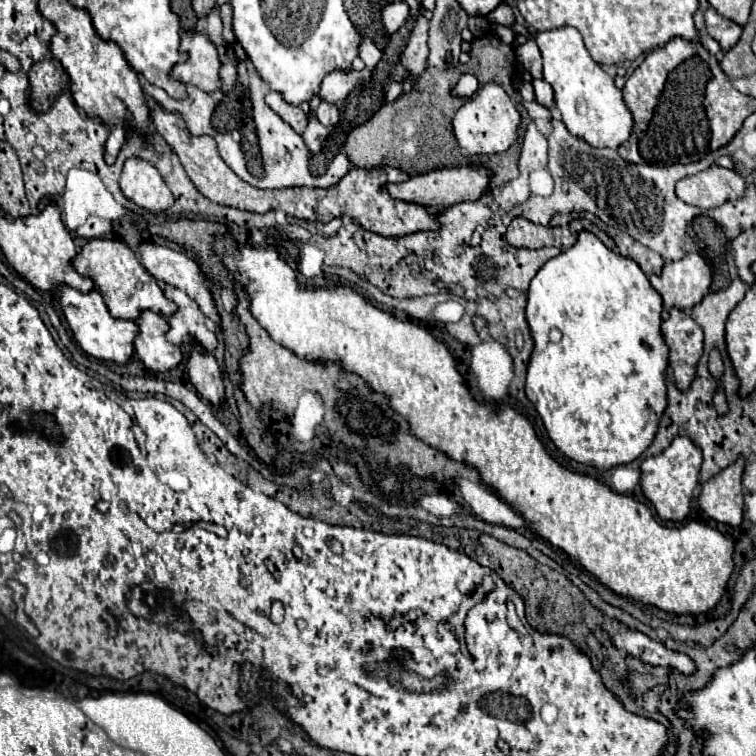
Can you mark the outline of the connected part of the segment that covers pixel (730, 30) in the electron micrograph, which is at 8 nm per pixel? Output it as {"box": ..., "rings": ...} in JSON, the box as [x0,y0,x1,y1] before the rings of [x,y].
{"box":[706,8,742,50],"rings":[[[714,8],[706,10],[706,30],[724,50],[732,48],[742,34],[742,26],[728,18],[722,18]]]}

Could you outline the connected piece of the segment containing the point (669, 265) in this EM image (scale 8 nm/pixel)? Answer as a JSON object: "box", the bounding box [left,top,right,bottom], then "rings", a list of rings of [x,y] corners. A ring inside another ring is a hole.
{"box":[649,252,712,320],"rings":[[[694,252],[682,260],[666,262],[662,272],[658,275],[652,274],[649,281],[664,300],[662,318],[666,320],[672,306],[680,310],[690,310],[709,293],[712,269],[698,252]]]}

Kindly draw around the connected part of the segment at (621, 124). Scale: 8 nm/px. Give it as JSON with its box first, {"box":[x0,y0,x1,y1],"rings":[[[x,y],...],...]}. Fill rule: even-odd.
{"box":[536,26,632,148],"rings":[[[572,26],[546,30],[536,34],[536,42],[542,52],[544,80],[554,88],[556,108],[566,128],[600,148],[618,148],[626,142],[632,132],[632,114],[622,100],[622,92],[614,86],[614,80],[588,54],[580,32]]]}

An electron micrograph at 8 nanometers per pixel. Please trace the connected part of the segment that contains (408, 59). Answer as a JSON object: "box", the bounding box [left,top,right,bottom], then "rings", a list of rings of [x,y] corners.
{"box":[400,16,429,76],"rings":[[[416,16],[416,26],[414,26],[414,30],[408,38],[408,44],[402,52],[402,58],[400,58],[400,62],[406,66],[406,70],[410,70],[414,76],[420,74],[420,70],[424,70],[424,66],[427,66],[428,30],[429,21],[424,16]]]}

